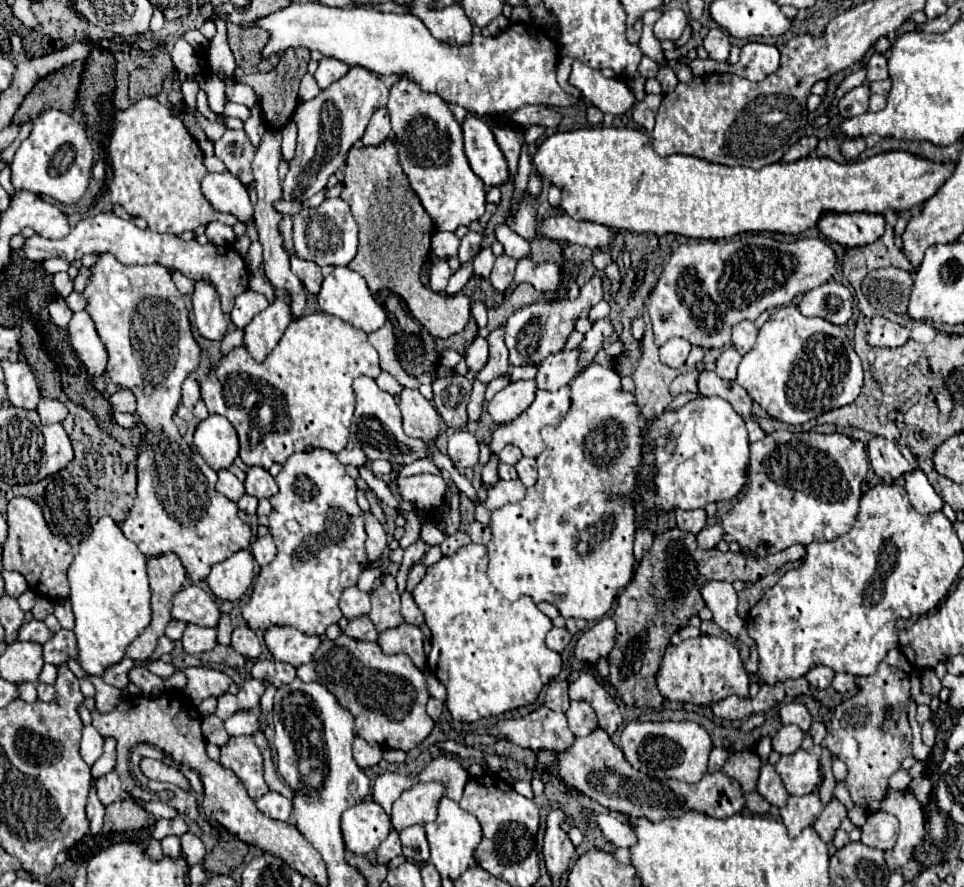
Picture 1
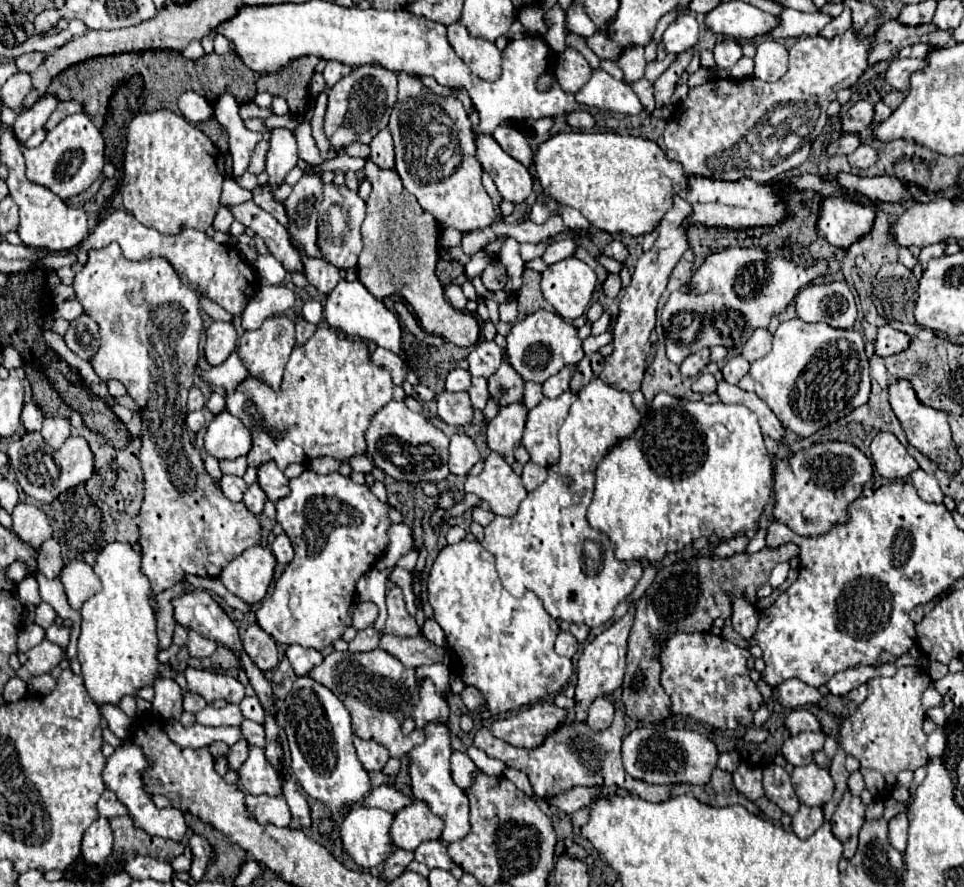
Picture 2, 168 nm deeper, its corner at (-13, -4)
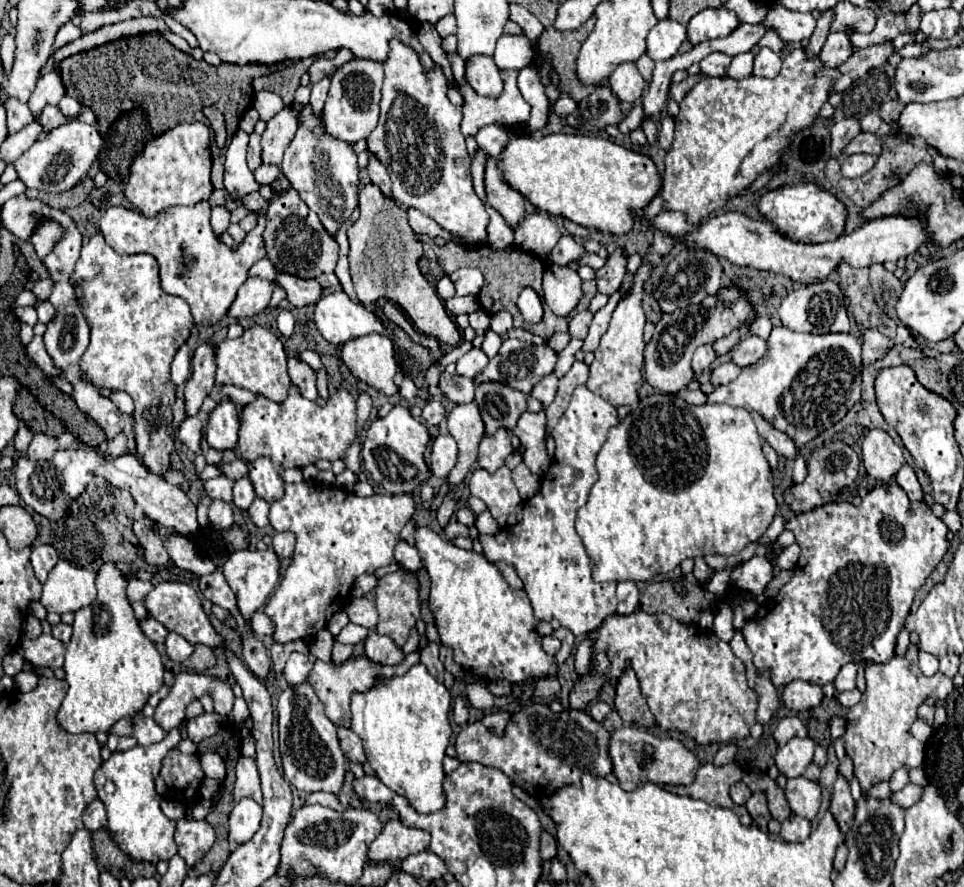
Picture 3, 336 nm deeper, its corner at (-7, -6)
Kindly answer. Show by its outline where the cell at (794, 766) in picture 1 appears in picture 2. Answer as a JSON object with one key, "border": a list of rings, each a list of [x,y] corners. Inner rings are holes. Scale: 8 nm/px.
{"border":[[[816,763],[796,767],[792,771],[792,785],[796,787],[796,795],[804,805],[818,805],[822,807],[832,799],[834,781],[828,769],[818,767]]]}

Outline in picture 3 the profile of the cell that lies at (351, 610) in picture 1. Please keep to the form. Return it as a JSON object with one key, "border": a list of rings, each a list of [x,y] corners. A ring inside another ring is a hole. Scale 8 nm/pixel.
{"border":[[[360,597],[360,599],[352,599],[346,609],[344,609],[350,617],[352,623],[356,625],[362,625],[366,629],[374,629],[376,623],[378,623],[378,611],[376,611],[376,605],[372,601],[368,601],[366,597]]]}

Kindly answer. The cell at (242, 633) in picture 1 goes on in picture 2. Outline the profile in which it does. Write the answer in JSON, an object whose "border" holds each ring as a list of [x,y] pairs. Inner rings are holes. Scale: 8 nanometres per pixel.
{"border":[[[256,623],[246,629],[242,645],[244,645],[244,651],[256,663],[258,669],[270,671],[278,665],[276,641],[268,633],[264,633]]]}

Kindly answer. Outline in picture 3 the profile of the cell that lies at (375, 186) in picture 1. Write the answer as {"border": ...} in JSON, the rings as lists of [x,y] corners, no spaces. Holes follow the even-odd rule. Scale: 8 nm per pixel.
{"border":[[[372,183],[360,189],[360,217],[348,229],[350,239],[350,275],[358,295],[358,301],[370,305],[380,297],[396,301],[412,319],[412,323],[424,335],[432,335],[442,343],[458,345],[460,329],[454,319],[444,309],[442,299],[436,295],[432,285],[422,277],[418,269],[418,261],[422,257],[422,243],[414,237],[412,227],[408,225],[406,211],[396,203],[386,199],[380,189]]]}

